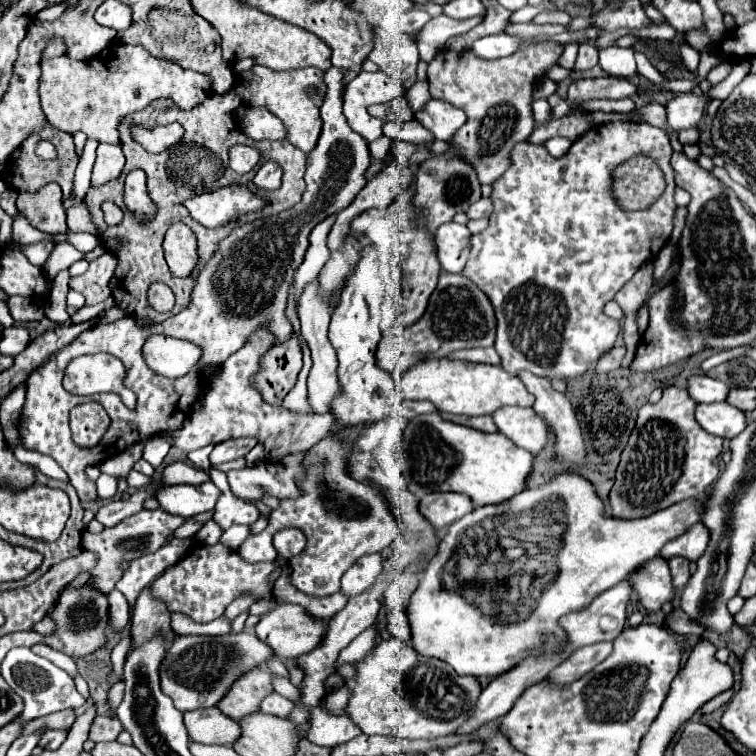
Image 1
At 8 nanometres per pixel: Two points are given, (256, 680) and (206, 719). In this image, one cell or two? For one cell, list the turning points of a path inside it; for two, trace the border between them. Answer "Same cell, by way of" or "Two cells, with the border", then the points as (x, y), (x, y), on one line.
Two cells, with the border (217, 707), (225, 715), (229, 715), (230, 718), (233, 718), (234, 720), (240, 722)

